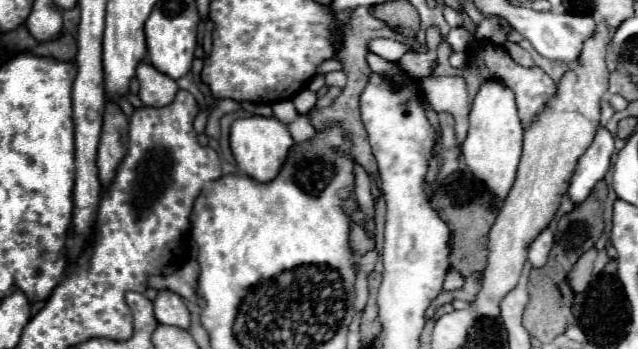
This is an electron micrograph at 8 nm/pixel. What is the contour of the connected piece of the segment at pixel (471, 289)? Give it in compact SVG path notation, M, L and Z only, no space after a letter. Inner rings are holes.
M470 275L470 277L466 277L464 287L452 291L452 293L454 293L454 299L462 299L462 301L472 303L472 301L476 299L478 291L480 291L480 285L482 285L482 283L480 283L480 275Z

